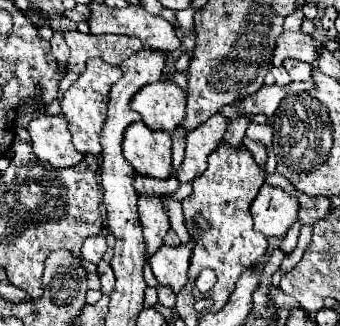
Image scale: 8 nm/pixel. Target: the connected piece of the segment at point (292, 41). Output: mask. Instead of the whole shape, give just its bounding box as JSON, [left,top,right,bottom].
[272,32,324,66]

